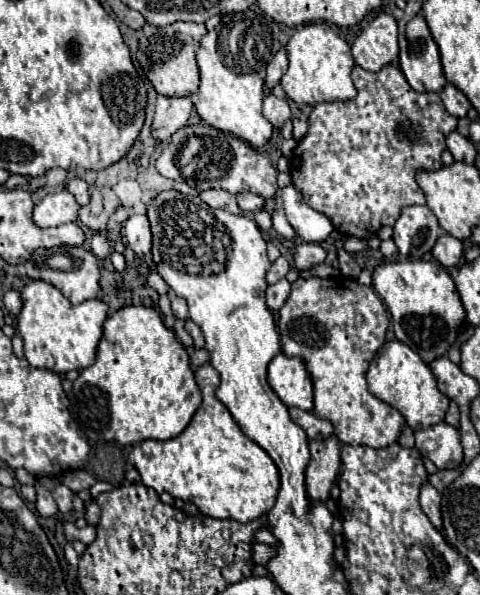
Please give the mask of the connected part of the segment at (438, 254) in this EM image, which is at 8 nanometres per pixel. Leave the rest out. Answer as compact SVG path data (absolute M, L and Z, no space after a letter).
M442 234L436 242L436 246L432 248L432 258L438 260L444 268L452 268L458 266L458 262L462 260L464 254L464 244L456 238L452 238L450 234Z

